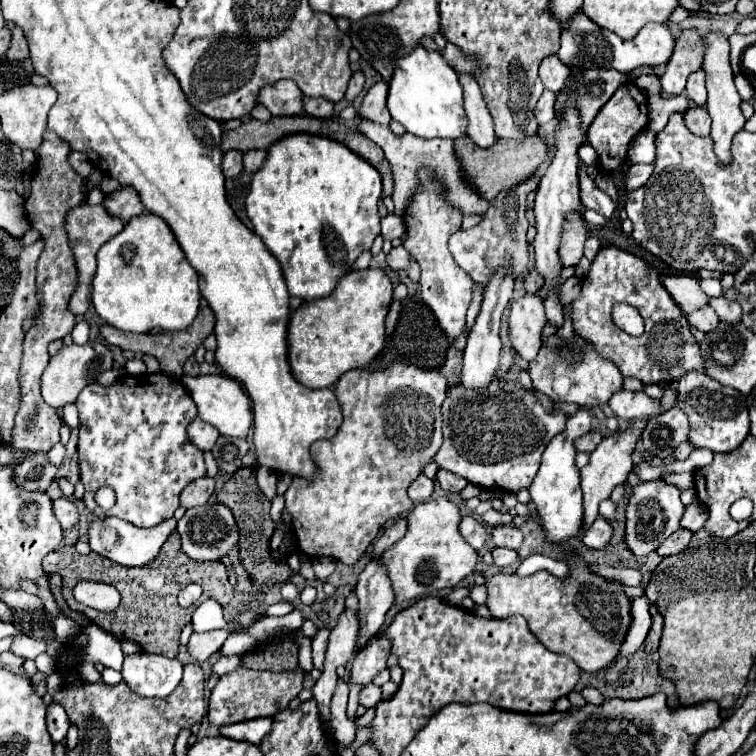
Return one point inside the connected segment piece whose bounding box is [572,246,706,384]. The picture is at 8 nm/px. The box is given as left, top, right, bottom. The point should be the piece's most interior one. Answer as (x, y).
(667, 350)

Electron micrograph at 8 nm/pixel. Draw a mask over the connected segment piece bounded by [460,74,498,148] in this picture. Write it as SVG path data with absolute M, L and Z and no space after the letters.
M460 74L460 82L464 86L464 108L468 114L468 136L480 146L480 148L488 148L492 146L498 138L494 134L494 122L492 116L488 112L488 108L484 106L484 98L480 92L480 86L476 80L472 80L472 76Z

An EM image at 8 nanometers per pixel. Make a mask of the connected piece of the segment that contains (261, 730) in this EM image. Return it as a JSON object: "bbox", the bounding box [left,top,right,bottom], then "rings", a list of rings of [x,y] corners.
{"bbox":[220,718,274,744],"rings":[[[254,718],[254,720],[240,722],[240,724],[224,726],[224,728],[220,728],[220,734],[224,734],[226,738],[260,744],[272,730],[272,724],[274,724],[272,718]]]}

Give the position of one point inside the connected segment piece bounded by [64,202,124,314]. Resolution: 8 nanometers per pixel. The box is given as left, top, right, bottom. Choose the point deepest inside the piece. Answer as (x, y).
(88, 227)

